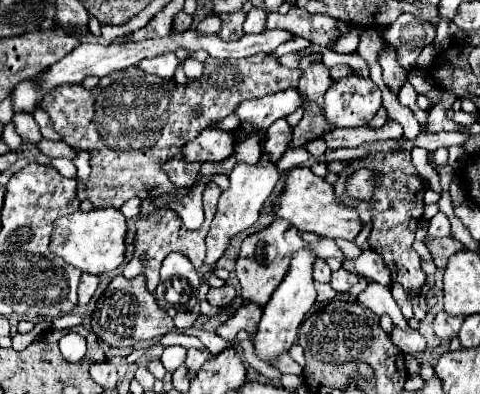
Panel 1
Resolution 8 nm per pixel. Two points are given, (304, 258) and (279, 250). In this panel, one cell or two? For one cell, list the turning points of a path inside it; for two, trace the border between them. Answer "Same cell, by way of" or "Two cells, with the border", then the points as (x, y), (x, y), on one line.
Two cells, with the border (263, 308), (265, 308), (273, 291), (281, 284), (283, 277), (287, 274), (288, 264), (291, 262), (293, 253), (300, 248), (310, 245)

